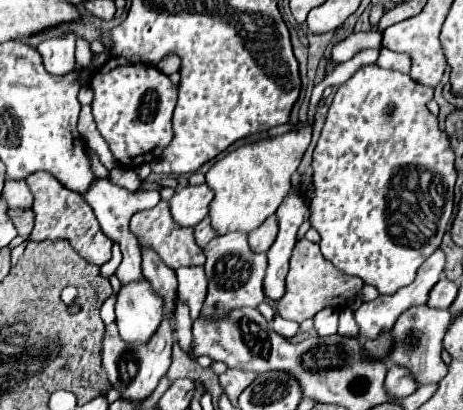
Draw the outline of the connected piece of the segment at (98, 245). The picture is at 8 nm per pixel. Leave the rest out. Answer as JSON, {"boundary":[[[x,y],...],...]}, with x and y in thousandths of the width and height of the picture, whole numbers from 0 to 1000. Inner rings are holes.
{"boundary":[[[97,420],[63,424],[63,434],[54,434],[54,439],[58,439],[63,463],[76,478],[76,493],[71,493],[76,551],[63,576],[67,585],[76,585],[76,590],[149,585],[158,610],[166,610],[166,620],[175,620],[188,639],[218,649],[240,634],[240,580],[222,571],[197,502],[184,498],[179,478],[158,473],[153,463],[140,463],[140,454],[132,454],[132,444],[123,444],[123,434],[114,434],[110,424],[97,424]]]}

